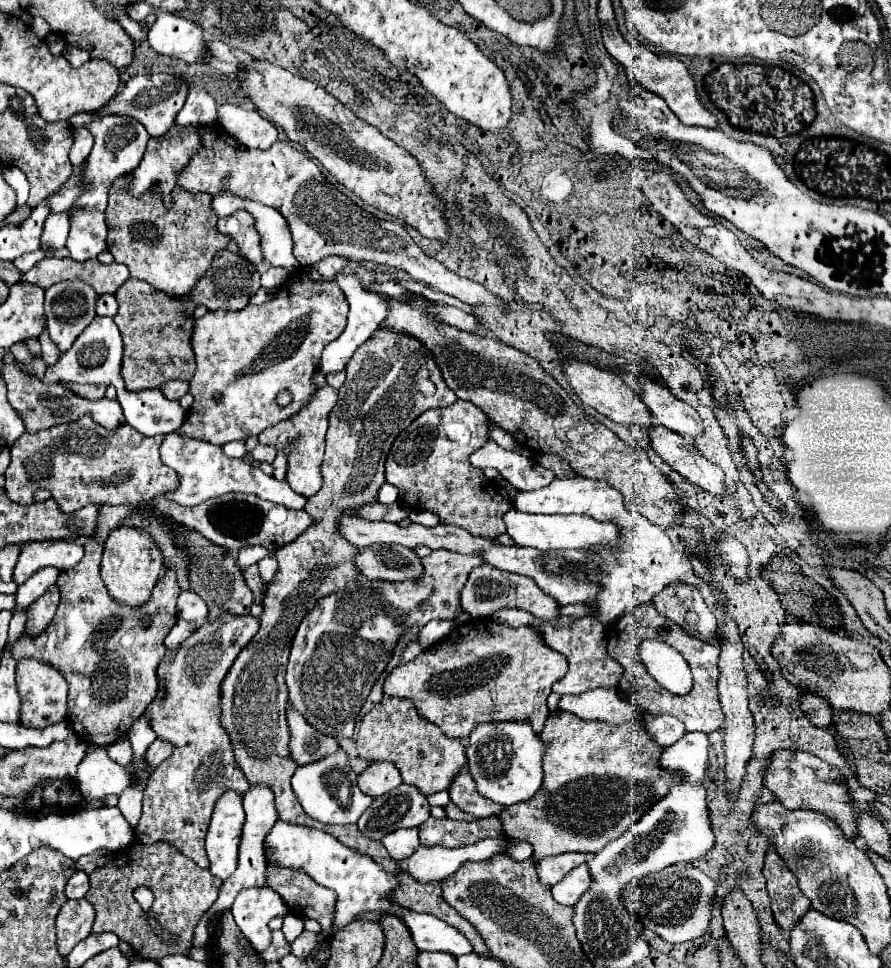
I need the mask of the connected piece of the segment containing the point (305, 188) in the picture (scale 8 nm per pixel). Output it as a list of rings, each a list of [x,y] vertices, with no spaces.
[[[219,123],[203,127],[203,147],[193,157],[193,163],[179,173],[179,185],[183,185],[187,191],[205,191],[215,195],[223,177],[229,177],[229,191],[237,193],[239,197],[277,207],[283,213],[293,235],[293,255],[303,267],[309,267],[329,255],[371,261],[377,265],[405,269],[415,281],[423,281],[435,291],[453,295],[469,305],[493,305],[501,309],[509,307],[509,303],[499,299],[481,283],[461,277],[449,271],[441,261],[427,257],[409,237],[405,227],[401,227],[401,223],[375,219],[357,207],[347,195],[327,183],[309,155],[289,141],[277,141],[267,151],[245,149],[239,147],[239,143],[235,143],[235,139],[231,139],[223,127],[219,127]]]

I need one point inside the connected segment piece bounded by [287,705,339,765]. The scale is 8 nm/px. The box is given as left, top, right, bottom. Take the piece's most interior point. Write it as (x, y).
(307, 746)

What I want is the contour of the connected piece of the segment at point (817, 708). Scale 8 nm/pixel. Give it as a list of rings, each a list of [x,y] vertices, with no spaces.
[[[805,693],[803,699],[803,711],[805,715],[809,717],[809,721],[817,727],[823,727],[823,729],[829,729],[833,725],[833,709],[831,705],[827,703],[827,699],[819,697],[819,695],[811,695],[811,693]]]

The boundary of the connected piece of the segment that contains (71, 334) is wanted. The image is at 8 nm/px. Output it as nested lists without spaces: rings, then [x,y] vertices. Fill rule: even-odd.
[[[79,279],[75,281],[59,281],[51,285],[45,291],[45,319],[47,319],[47,331],[51,339],[57,343],[59,351],[67,351],[71,343],[77,339],[77,335],[95,319],[95,289],[89,283],[83,283]]]

